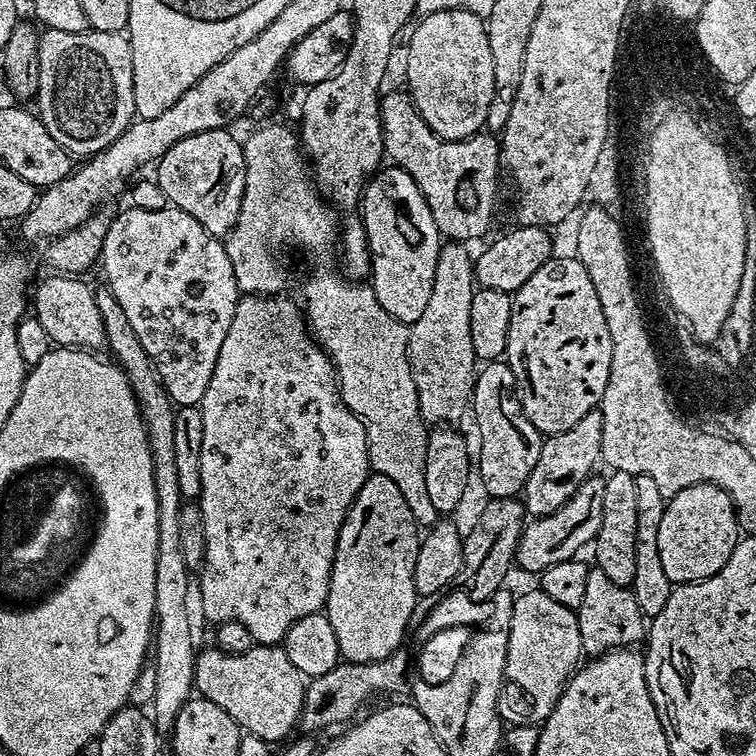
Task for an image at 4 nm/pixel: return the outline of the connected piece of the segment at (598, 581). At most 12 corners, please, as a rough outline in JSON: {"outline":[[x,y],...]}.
{"outline":[[588,573],[576,612],[583,651],[639,645],[646,617],[631,587]]}

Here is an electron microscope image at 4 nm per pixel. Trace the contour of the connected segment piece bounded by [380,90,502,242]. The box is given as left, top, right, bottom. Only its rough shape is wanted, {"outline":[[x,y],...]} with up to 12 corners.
{"outline":[[407,91],[383,93],[384,150],[441,237],[496,216],[501,141],[443,140]]}

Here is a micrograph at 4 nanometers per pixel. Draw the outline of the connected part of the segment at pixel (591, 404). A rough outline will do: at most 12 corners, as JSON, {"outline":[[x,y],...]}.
{"outline":[[586,266],[534,270],[507,355],[542,434],[599,405],[610,326]]}

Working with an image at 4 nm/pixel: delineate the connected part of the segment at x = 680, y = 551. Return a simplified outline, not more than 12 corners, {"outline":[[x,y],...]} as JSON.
{"outline":[[717,484],[665,503],[658,554],[673,585],[715,576],[738,543]]}

